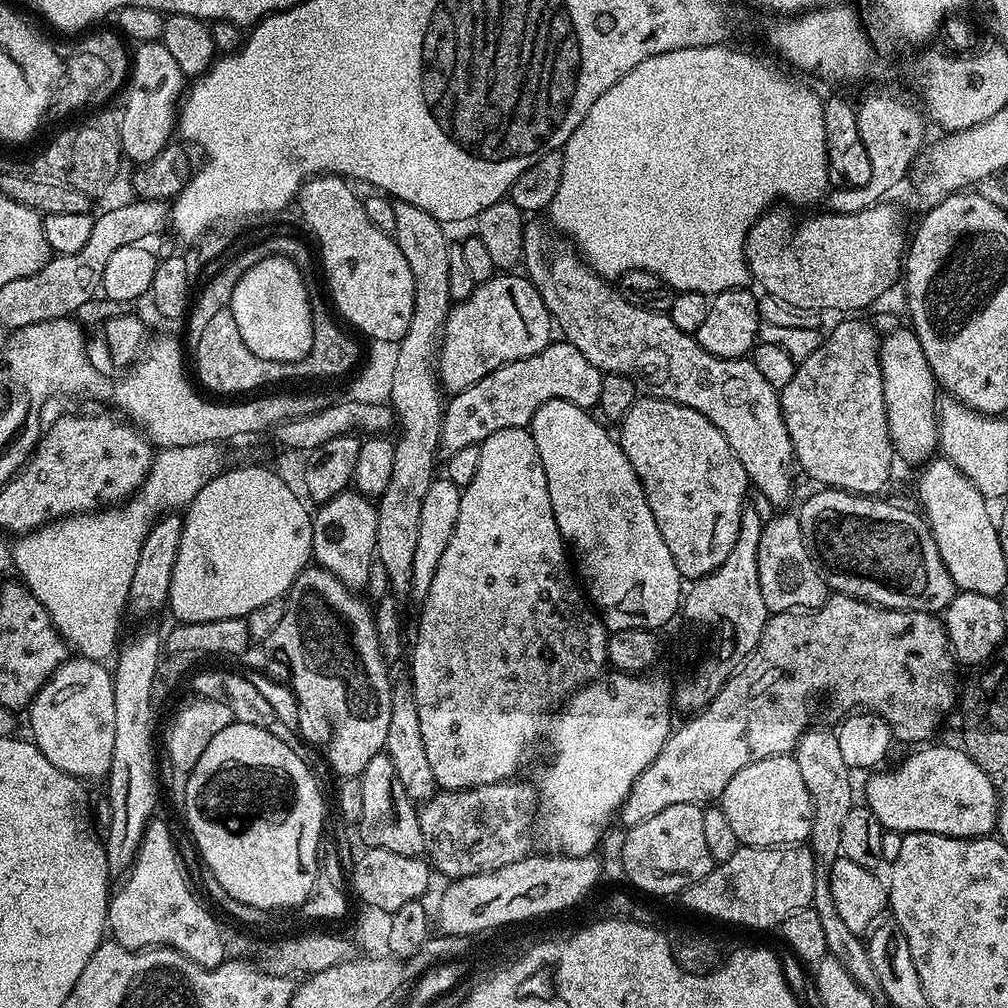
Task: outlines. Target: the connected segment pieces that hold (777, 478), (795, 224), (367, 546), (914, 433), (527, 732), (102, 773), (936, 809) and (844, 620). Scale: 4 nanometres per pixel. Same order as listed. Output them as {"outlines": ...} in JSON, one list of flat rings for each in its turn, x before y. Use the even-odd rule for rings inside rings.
{"outlines":[[[536,218,533,222,525,223,524,226,524,258,522,261,523,271,526,273,528,281,538,290,538,294,542,298,542,302,546,306,546,310,552,315,555,327,558,329,559,335,567,339,569,344,578,346,578,350,582,350,582,354,595,368,599,368,601,373,611,374,613,376,625,376,630,378,630,382,634,382,634,386,643,393,644,396,653,396,656,400,669,400,675,404,686,406,690,410,698,410,698,414,702,414,710,421,722,434,722,438,726,438,726,442,730,446,730,450,738,458,738,462,742,462,742,470,746,470,749,485,754,486,773,504,774,507,780,508,792,496,792,468,794,472,794,457,792,454,792,441,790,434,786,430,786,422,782,414,782,406,780,405,780,394,778,389,770,386,770,382,766,382,766,378,762,378,762,374,758,370,758,366,752,364,751,359,741,358,739,360,731,360,730,358,718,358,714,354,710,354,706,350,702,350,702,346,696,341,695,335,691,332,683,332,678,330,678,326,674,326,674,322,667,314,655,312,654,310,642,310,642,306,634,306,634,302,626,302,626,298,622,298,622,294,615,287,612,288,607,279,595,272,590,267,587,260,580,255,575,244,568,239,567,236,556,231,555,228,544,224,543,219]],[[881,202,879,204,874,205,873,208,867,208,866,210,862,210,858,214,846,214,845,216,839,216,838,214,834,214,833,212,829,212,827,210,821,211,821,216,799,216,797,209,792,206,773,206,768,209,767,212,762,213,760,217,757,218,757,220,754,222,754,226,750,229,748,232,748,241,744,244,744,253,746,254,746,258,748,259,748,271,750,273,751,279,753,281,756,280,758,283,761,284,763,291,767,293,767,295,776,297,783,303,788,303,792,307,802,307,802,308,814,308,819,310,827,310,826,308,868,308,871,306,872,303,875,302,876,299,879,298,879,296,884,296,888,292,888,287,891,286,892,283,895,282,896,279,901,279,902,276,902,261,905,259,906,256,906,232,904,236,904,216,902,213,899,212,898,209,895,208,894,205,888,204,889,202]],[[339,492,334,498,319,505,312,517,312,560,334,574,345,586,353,590,368,580,376,560,376,531,378,518,376,504,361,492]],[[908,326,889,331,881,339,879,354,888,432,892,436,895,455,904,460,927,461,937,451,940,440,936,396,938,385,926,362,926,354,922,354,916,333]],[[528,428,498,430,498,434,490,434,490,438,479,444,476,454,476,469,472,472,472,481,468,485,466,483,463,485,460,494,458,522,454,522,454,534,450,534,450,542,442,553,442,562,438,562,438,570,434,573,434,582,430,582,430,590,419,605,420,625,416,628,416,645,413,648,411,645,410,648,410,656,412,652,410,687,418,706,418,722,422,725,422,743,426,745,426,759,430,761,430,767,434,770,437,785,449,792,498,784,515,777,512,775,519,770,524,755,532,748,532,743,539,736,541,739,549,713,557,706,563,705,577,688,583,688,591,680,597,679,608,664,610,632,604,627,603,619,590,607,570,567,569,553,554,522,550,490,546,490,546,470,542,470,542,458,538,458,538,446,534,446,531,431]],[[69,658,48,681,38,690,36,697,26,709,28,724,32,727,31,739,36,747,50,758,58,770,76,777,77,781,103,781,110,770,114,754,114,686,112,672,99,660]],[[933,743,920,746,913,756,908,756,897,768,889,772,876,770,868,780,868,800,866,806,878,818,878,822,889,833,929,832,953,836,963,840,988,838,996,832,996,809,998,807,998,788,993,777,982,770,964,753,963,747,947,748,944,744]],[[832,594,820,608,778,612,769,615,762,630,762,638,758,638,758,646,737,668,736,673,726,682,726,686,722,686,722,690,718,690,718,698,709,702,702,711,689,715,685,719,688,721,681,728,680,725,673,727,672,731,668,733,668,741,664,743,662,750,658,750,658,758,654,758,654,762,650,762,650,766,646,770,642,770,642,774,634,782,630,794,625,798,624,805,619,810,618,820,621,820,624,826,631,826,638,822,646,822,646,818,654,818,654,814,666,810,666,806,678,806,679,804,704,806,709,802,719,801,721,794,726,790,726,782,730,782,730,778,734,778,734,774,738,774,738,770,750,766,762,758,791,753,795,749,800,735,808,731,813,725,835,726,853,710,877,712,888,723,893,737,897,741,905,740,906,743,912,744,911,746,931,741,933,739,931,736,935,734,940,719,951,708,957,707,958,680,956,684,956,671,958,671,958,665,952,654,952,646,948,643,948,629,945,621,939,615,930,612,899,612,893,608,879,608,876,604,868,603,867,600,855,600,853,596]]]}

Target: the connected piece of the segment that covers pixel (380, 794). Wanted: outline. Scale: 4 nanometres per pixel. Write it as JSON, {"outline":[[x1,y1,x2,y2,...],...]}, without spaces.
{"outline":[[386,754,370,758,366,770,359,777,362,786,362,814,358,821,361,845,382,850,394,850,394,854,423,857,425,855,422,826,417,805,402,790,402,782,394,771,394,762]]}

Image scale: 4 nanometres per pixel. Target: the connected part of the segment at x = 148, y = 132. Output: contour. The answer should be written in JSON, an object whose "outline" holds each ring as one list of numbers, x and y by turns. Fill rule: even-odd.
{"outline":[[160,41,136,44,130,56,130,71,123,89,124,109,119,109,120,150,139,166,150,162,170,144,178,124,178,105,186,91,186,77,178,70,178,62,170,58,170,50]]}

